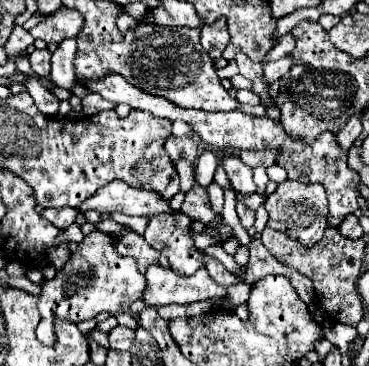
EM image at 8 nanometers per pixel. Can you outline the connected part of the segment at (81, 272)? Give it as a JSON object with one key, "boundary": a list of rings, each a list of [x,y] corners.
{"boundary":[[[83,240],[77,252],[71,254],[71,260],[53,280],[47,280],[39,296],[40,323],[36,329],[38,340],[53,346],[56,342],[54,320],[69,320],[79,324],[83,320],[95,318],[101,312],[127,312],[129,306],[145,292],[145,276],[137,270],[135,260],[121,258],[117,250],[107,242],[87,242]]]}

